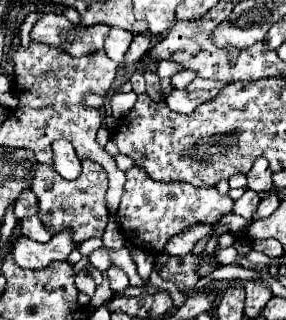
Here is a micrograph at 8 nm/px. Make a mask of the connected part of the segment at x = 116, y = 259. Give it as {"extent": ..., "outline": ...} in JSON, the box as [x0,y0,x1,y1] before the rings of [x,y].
{"extent":[108,246,144,286],"outline":[[[122,246],[122,248],[118,248],[118,250],[110,250],[108,256],[110,256],[110,262],[112,262],[114,266],[122,268],[122,270],[128,274],[130,286],[144,286],[144,282],[140,280],[138,272],[136,272],[136,264],[134,264],[134,260],[132,260],[132,254],[130,254],[130,250],[128,250],[126,246]]]}

